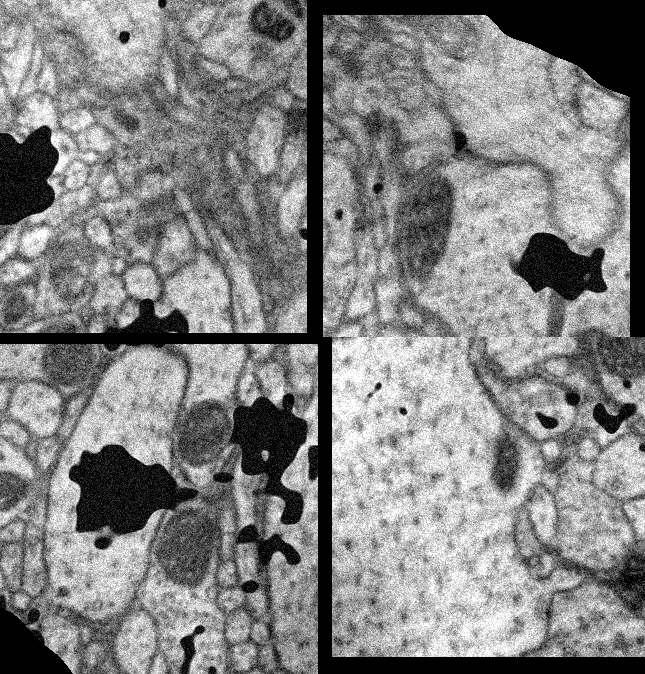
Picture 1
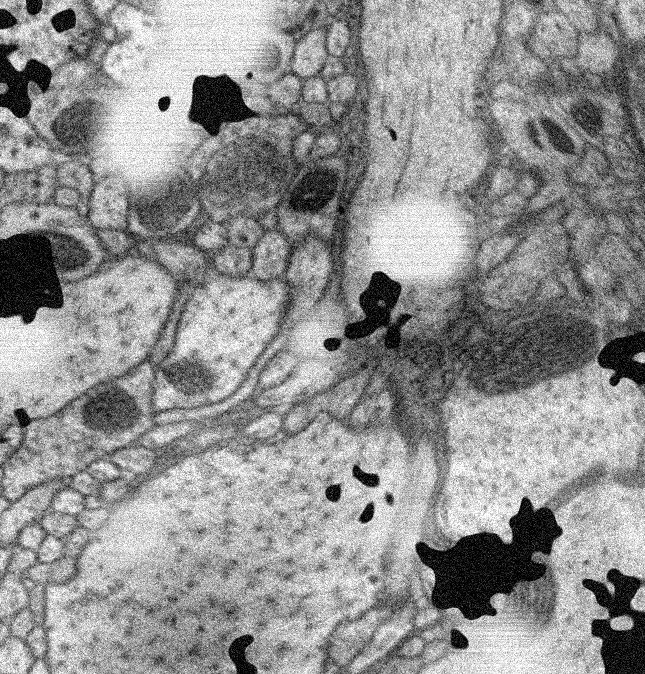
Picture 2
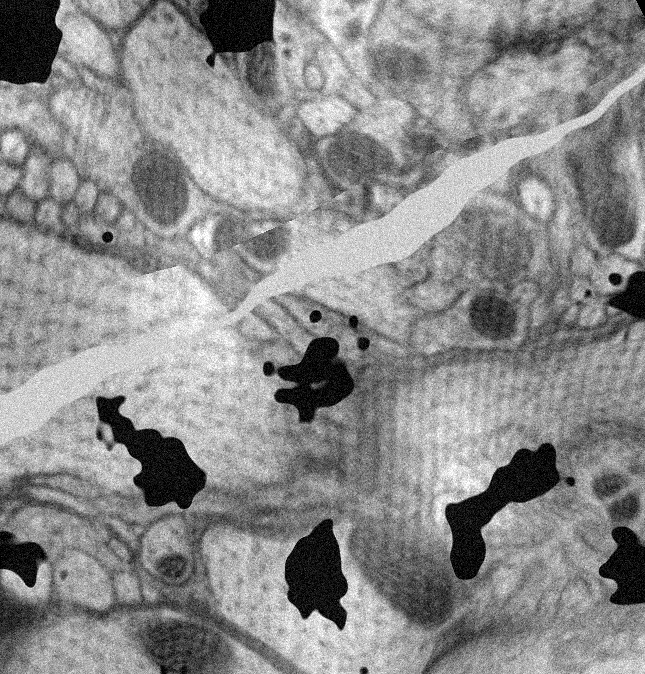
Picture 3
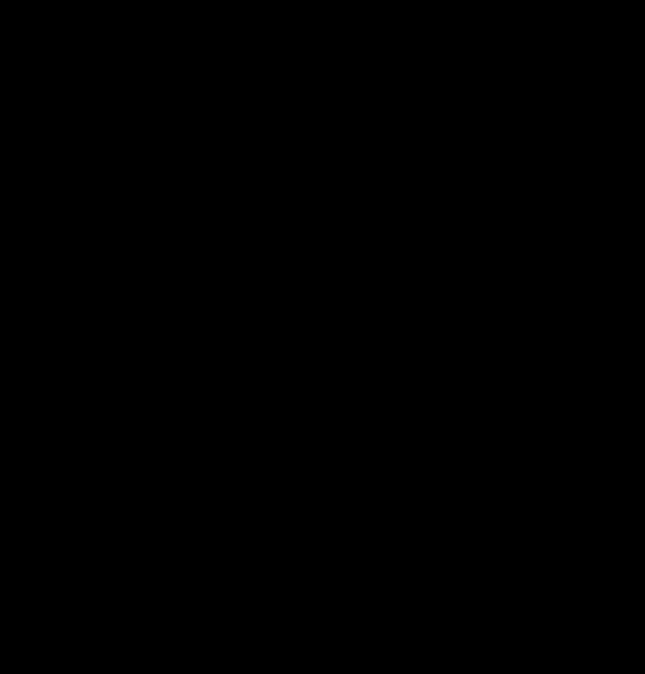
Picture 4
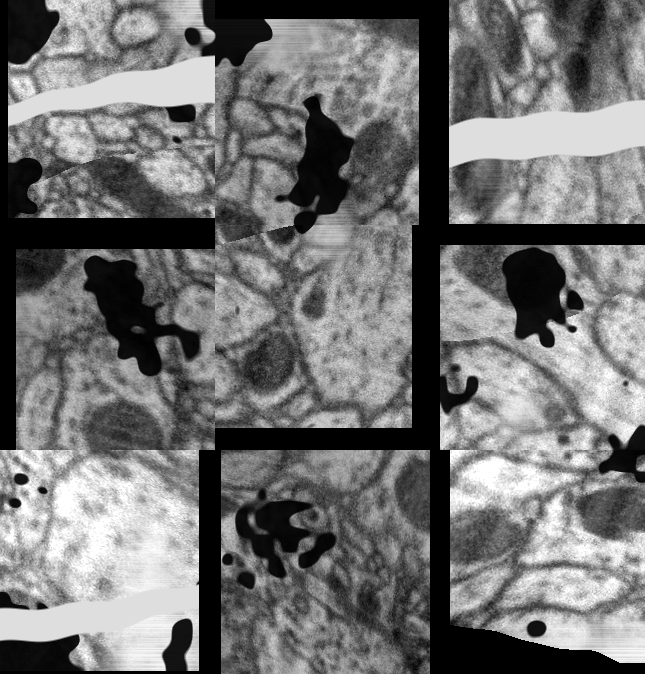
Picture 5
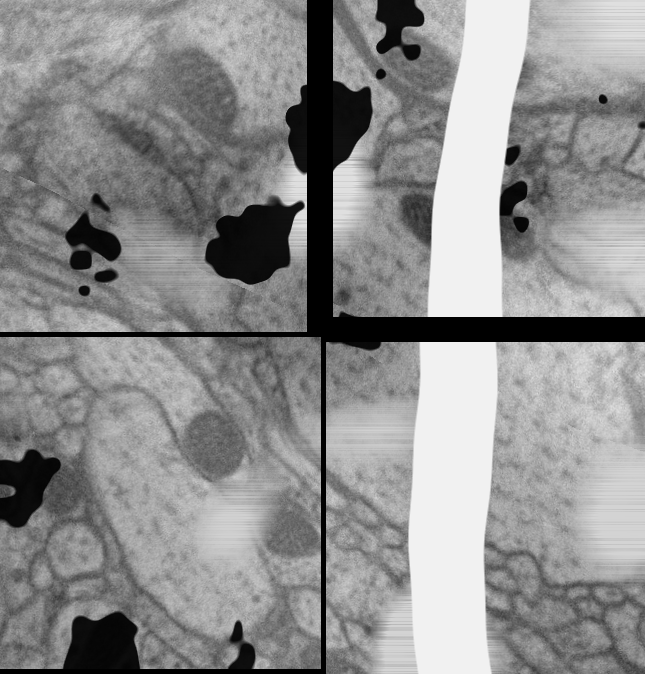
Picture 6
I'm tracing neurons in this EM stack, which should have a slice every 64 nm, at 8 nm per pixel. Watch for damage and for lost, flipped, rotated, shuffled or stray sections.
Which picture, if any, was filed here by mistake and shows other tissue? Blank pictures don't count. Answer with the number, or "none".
5

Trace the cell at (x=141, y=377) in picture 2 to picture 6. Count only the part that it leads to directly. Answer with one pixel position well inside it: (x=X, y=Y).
(x=302, y=553)

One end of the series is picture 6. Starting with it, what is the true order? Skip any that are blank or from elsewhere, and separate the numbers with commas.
6, 1, 3, 2

